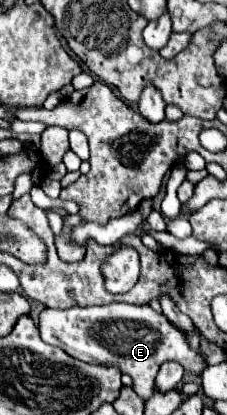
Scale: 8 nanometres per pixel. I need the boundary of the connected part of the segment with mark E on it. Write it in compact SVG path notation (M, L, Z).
M101 305L101 307L71 307L71 309L43 309L39 315L39 331L41 339L49 345L61 347L71 357L91 363L91 365L107 365L117 367L121 373L127 373L133 379L133 391L141 399L149 399L155 393L155 375L165 361L177 361L189 375L201 375L205 367L205 359L197 353L185 331L175 327L163 313L153 311L149 305L133 307L133 305Z

